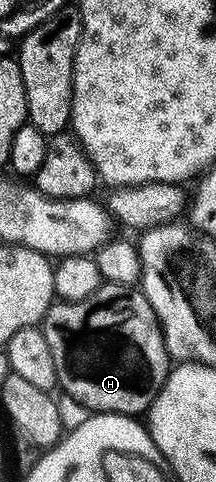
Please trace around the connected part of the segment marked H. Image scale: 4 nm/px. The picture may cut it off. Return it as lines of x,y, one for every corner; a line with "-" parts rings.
103,282
88,298
58,300
44,314
40,327
48,341
48,350
52,350
58,388
65,395
76,398
91,413
115,412
135,418
149,413
150,405
170,374
172,361
152,306
137,287

